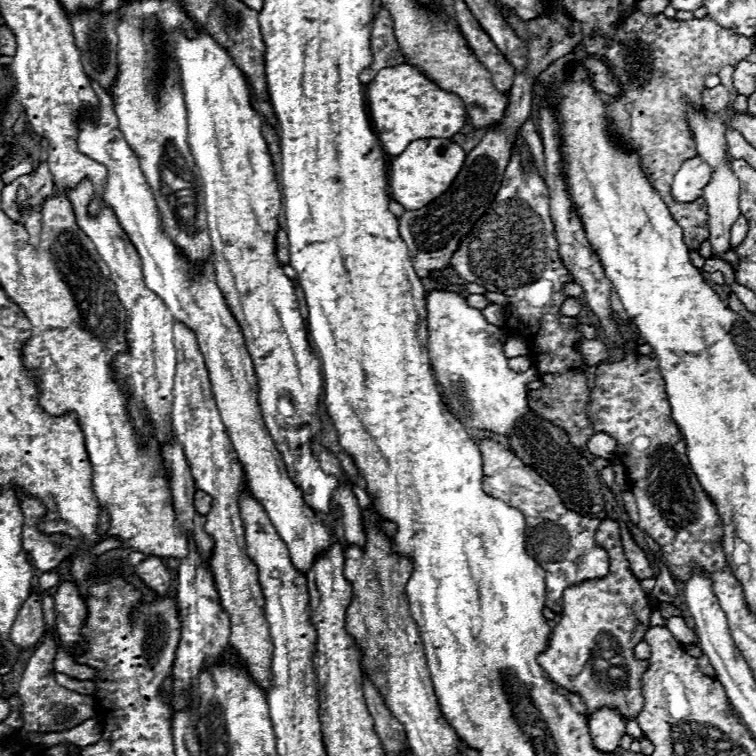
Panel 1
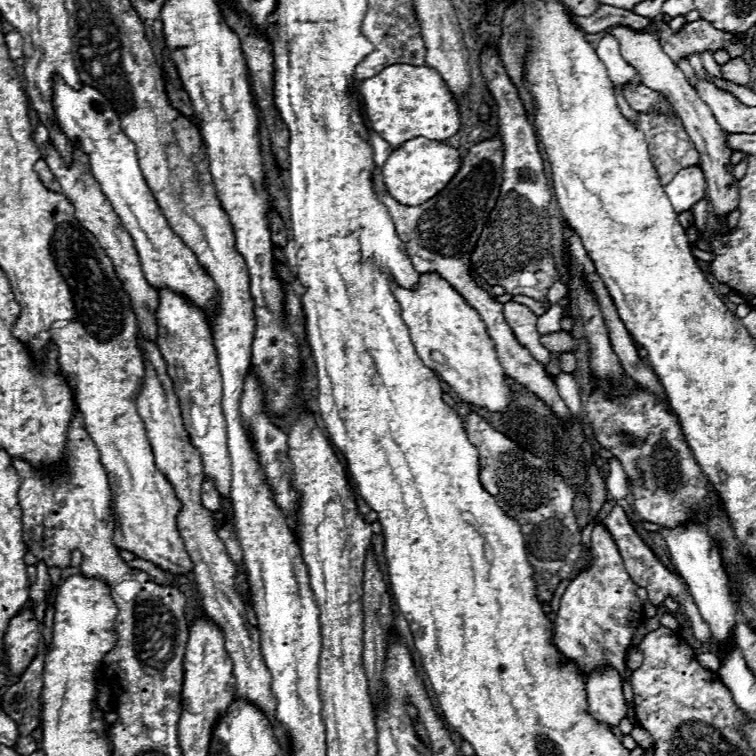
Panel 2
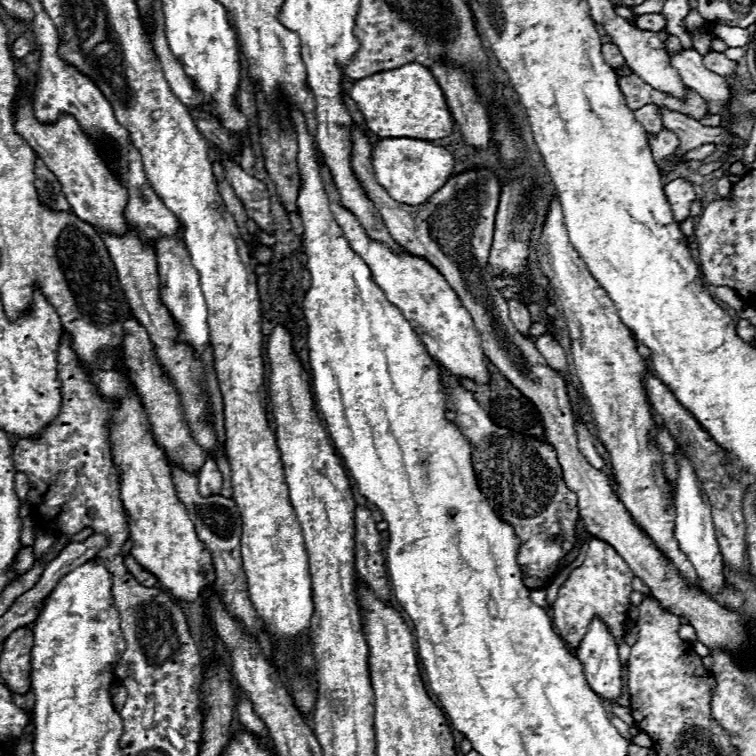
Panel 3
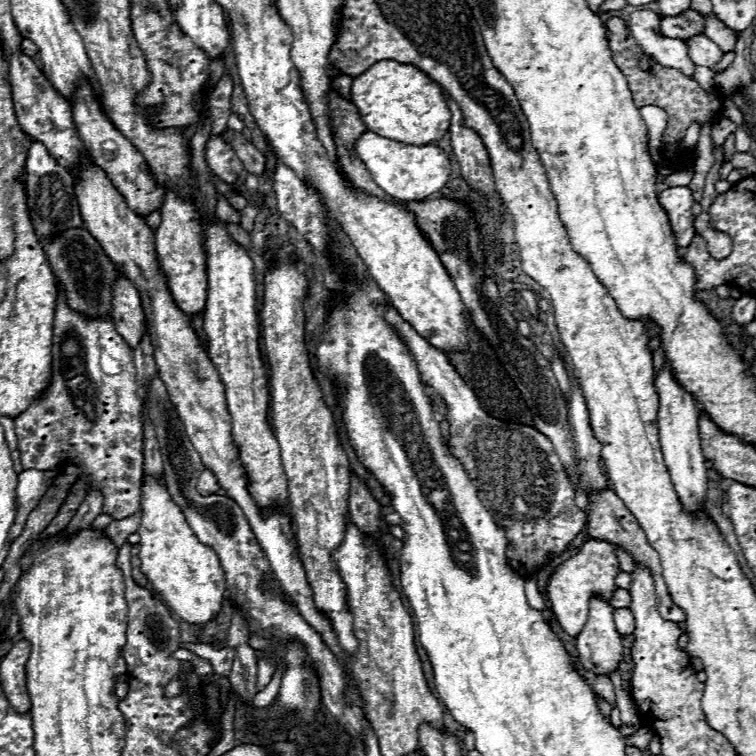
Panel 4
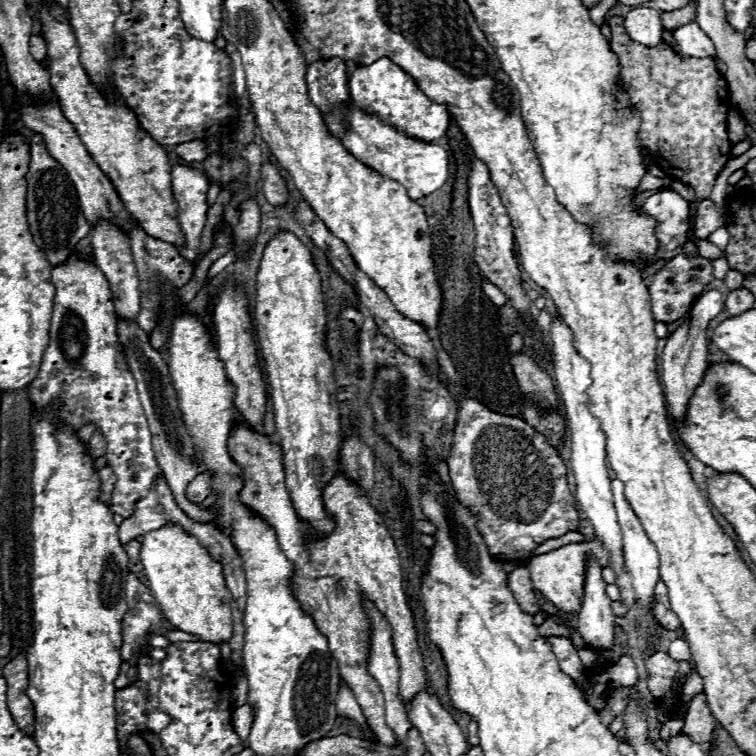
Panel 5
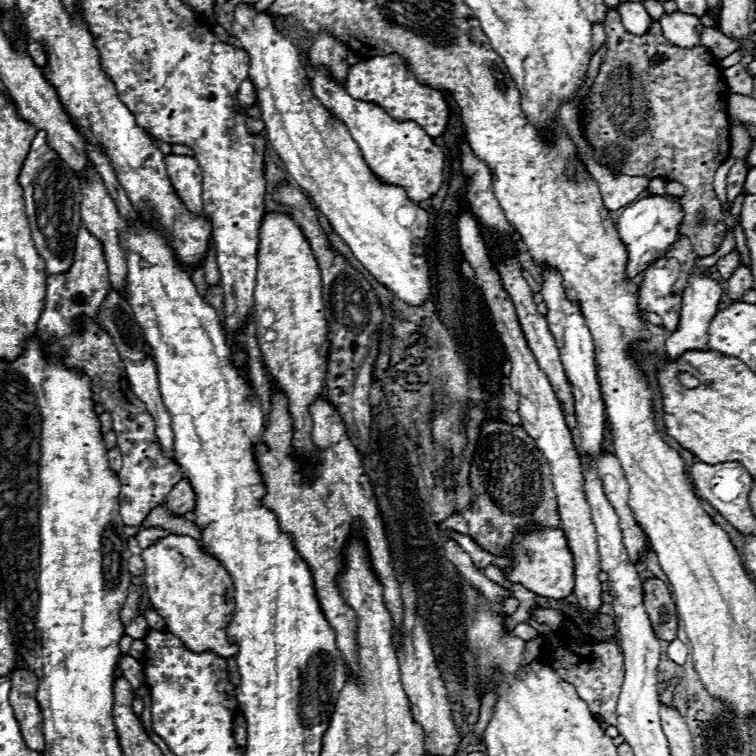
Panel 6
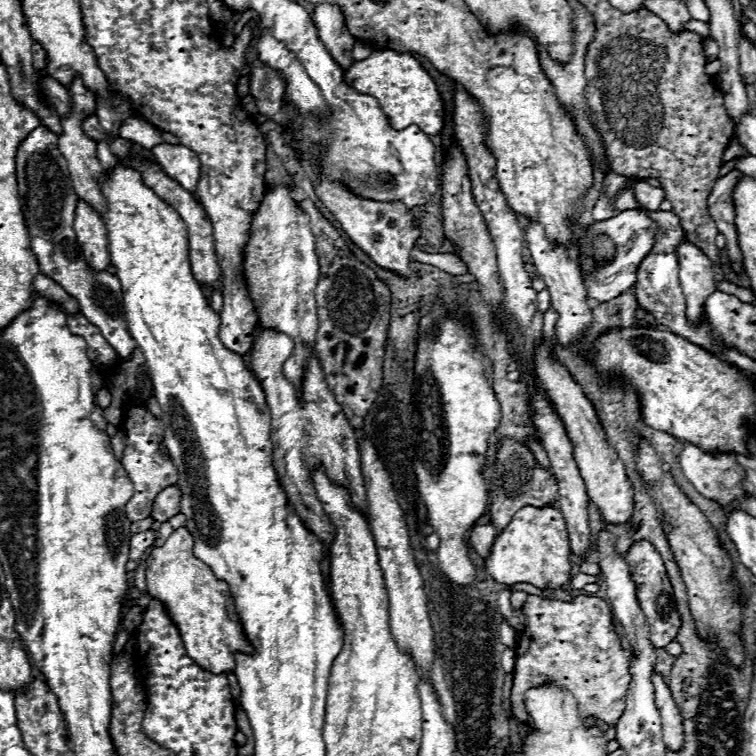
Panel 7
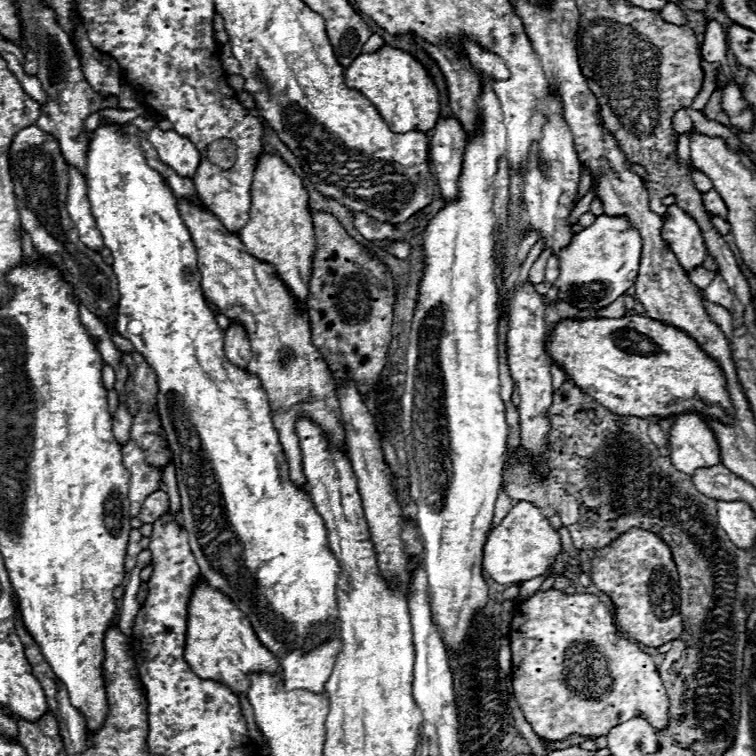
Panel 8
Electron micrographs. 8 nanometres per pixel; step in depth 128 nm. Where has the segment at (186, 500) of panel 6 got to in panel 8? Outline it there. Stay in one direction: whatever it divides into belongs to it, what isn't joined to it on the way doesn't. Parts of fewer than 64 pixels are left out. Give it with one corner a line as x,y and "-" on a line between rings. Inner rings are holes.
158,490
156,494
150,494
146,500
144,500
144,506
140,510
140,514
136,518
140,518
142,522
146,524
152,524
154,520
158,520
170,506
170,500
168,500
168,494

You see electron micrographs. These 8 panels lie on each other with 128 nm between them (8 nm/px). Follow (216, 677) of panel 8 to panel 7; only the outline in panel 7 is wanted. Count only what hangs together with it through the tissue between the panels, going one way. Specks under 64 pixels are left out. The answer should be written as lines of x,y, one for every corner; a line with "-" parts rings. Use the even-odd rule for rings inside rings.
182,526
176,528
164,546
154,548
146,560
146,586
152,598
164,602
170,618
180,630
186,654
212,674
230,674
236,668
236,654
252,654
236,606
226,582
220,582
212,570
192,556
192,534

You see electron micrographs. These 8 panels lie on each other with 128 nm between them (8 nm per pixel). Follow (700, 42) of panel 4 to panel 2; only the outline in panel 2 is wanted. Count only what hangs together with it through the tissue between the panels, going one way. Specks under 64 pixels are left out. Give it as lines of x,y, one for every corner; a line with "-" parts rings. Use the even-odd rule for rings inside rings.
732,58
724,66
720,66
720,70
722,70
722,78
726,78
730,82
744,86
750,80
750,68
742,58

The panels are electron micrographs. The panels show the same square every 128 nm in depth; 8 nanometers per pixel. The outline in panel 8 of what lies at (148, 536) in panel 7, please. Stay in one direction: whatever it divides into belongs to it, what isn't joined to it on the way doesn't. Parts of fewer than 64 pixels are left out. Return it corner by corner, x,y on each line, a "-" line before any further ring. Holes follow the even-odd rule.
132,528
130,530
130,538
128,538
128,546
126,546
126,572
130,572
134,568
134,562
136,562
136,556
142,552
142,546
140,546
140,530
138,528

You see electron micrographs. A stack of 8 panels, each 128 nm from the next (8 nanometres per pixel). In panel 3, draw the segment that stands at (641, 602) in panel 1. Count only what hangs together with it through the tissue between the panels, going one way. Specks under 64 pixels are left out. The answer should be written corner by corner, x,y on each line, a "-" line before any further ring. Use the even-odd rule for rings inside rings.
592,538
588,542
586,560
582,562
582,566
570,572
570,576
558,590
558,598
552,606
554,630
568,646
576,648
582,636
586,634
592,618
598,616
608,624
616,642
620,642
622,624
628,620
630,592
632,592
632,570
628,568
624,558
620,558
618,552
608,542

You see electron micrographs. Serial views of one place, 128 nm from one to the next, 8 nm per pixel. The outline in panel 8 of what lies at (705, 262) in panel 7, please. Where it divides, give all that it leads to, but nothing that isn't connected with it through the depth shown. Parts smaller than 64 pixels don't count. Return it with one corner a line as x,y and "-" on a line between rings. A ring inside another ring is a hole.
678,204
668,206
664,216
666,218
660,232
662,240
676,254
682,268
688,272
690,268
700,266
706,256
706,246
702,230
696,224
696,220
688,212
684,212

